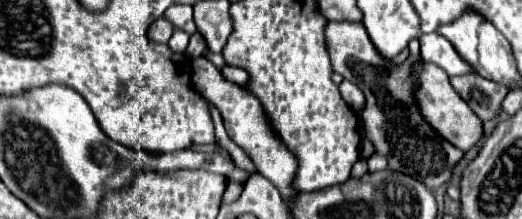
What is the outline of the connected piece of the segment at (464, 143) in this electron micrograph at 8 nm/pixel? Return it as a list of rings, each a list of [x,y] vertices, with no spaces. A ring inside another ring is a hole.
[[[423,62],[423,70],[419,70],[419,106],[423,110],[423,116],[431,122],[431,126],[435,126],[435,130],[439,130],[443,138],[447,138],[451,144],[459,146],[465,152],[477,146],[481,138],[485,138],[483,122],[467,106],[467,102],[459,98],[459,94],[449,82],[449,76],[443,74],[443,70],[439,70],[437,66],[431,66],[427,62]]]

